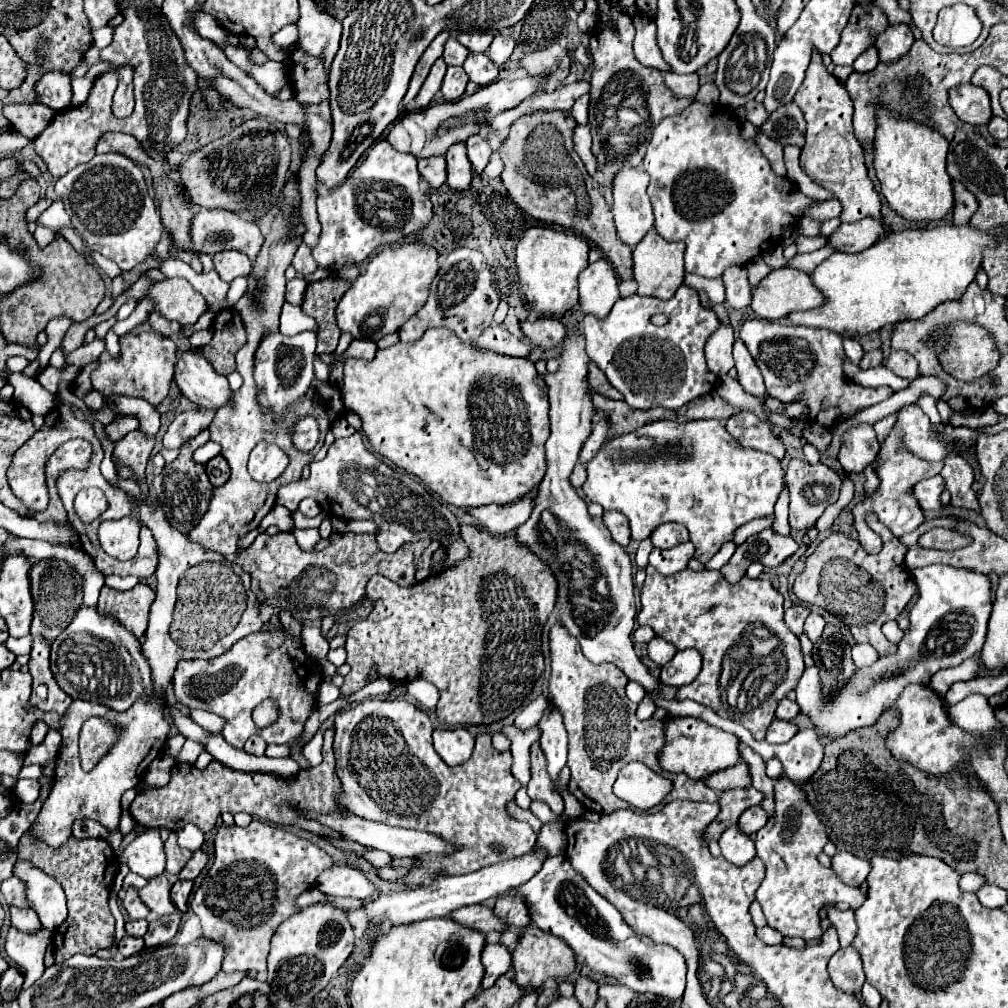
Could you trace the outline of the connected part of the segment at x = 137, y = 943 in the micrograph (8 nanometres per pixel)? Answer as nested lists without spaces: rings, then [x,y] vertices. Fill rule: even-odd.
[[[126,936],[122,938],[120,946],[118,946],[118,952],[122,956],[132,956],[132,954],[138,954],[144,950],[144,940],[142,938],[134,938],[134,936]]]

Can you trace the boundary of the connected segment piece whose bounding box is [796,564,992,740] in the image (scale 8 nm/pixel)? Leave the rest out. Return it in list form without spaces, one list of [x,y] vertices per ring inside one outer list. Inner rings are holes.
[[[932,564],[916,568],[912,578],[918,586],[918,600],[910,610],[910,628],[904,632],[896,654],[880,656],[870,668],[858,670],[840,694],[828,698],[820,696],[818,668],[810,666],[804,670],[796,686],[796,702],[800,704],[800,714],[812,722],[820,740],[826,736],[826,740],[832,740],[850,730],[872,726],[904,686],[928,684],[936,670],[958,666],[980,652],[992,612],[992,584],[988,576],[966,568]]]

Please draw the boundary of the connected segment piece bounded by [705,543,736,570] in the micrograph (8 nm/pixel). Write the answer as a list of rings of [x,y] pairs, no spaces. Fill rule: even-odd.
[[[725,543],[720,550],[705,565],[709,570],[720,570],[726,562],[731,558],[736,550],[734,543]]]

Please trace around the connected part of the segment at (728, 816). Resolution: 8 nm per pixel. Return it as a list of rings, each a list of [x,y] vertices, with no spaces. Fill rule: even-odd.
[[[738,788],[738,790],[732,790],[732,792],[719,792],[718,794],[720,804],[722,804],[722,810],[720,814],[714,818],[714,822],[710,822],[708,830],[704,830],[704,834],[700,836],[702,842],[710,842],[710,840],[718,840],[720,834],[728,828],[728,826],[734,826],[738,816],[748,810],[750,806],[756,806],[760,804],[760,800],[764,798],[762,792],[758,792],[756,788]]]

